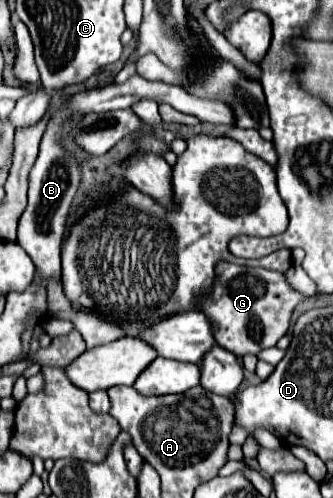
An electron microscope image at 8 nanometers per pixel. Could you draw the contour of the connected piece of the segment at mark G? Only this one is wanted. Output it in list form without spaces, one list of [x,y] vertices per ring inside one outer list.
[[[220,262],[216,264],[216,282],[212,286],[212,294],[208,294],[204,300],[202,312],[208,314],[216,326],[220,326],[220,330],[216,330],[218,346],[236,354],[238,358],[244,358],[246,354],[258,356],[260,350],[276,346],[290,328],[292,312],[304,300],[306,296],[294,290],[282,272]]]

